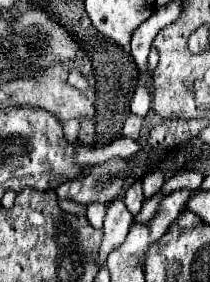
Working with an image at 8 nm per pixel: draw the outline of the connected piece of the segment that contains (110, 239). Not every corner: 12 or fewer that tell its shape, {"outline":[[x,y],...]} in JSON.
{"outline":[[122,198],[114,200],[104,218],[100,264],[126,240],[132,214]]}

